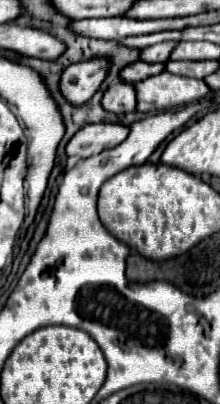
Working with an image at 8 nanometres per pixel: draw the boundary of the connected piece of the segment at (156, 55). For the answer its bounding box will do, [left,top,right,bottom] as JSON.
[141,42,175,62]

